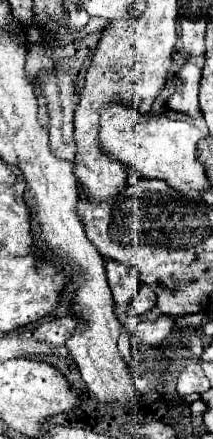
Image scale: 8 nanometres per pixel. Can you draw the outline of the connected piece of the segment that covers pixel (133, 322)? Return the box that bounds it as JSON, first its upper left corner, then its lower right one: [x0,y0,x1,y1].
[125,307,175,347]

